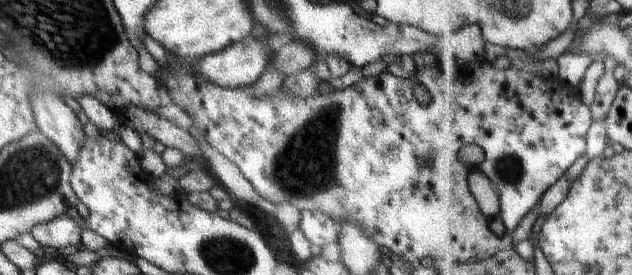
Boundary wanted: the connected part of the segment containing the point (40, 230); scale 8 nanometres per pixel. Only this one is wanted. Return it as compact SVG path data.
M67 215L57 217L48 223L35 225L29 233L41 246L54 247L58 251L81 243L82 227Z

